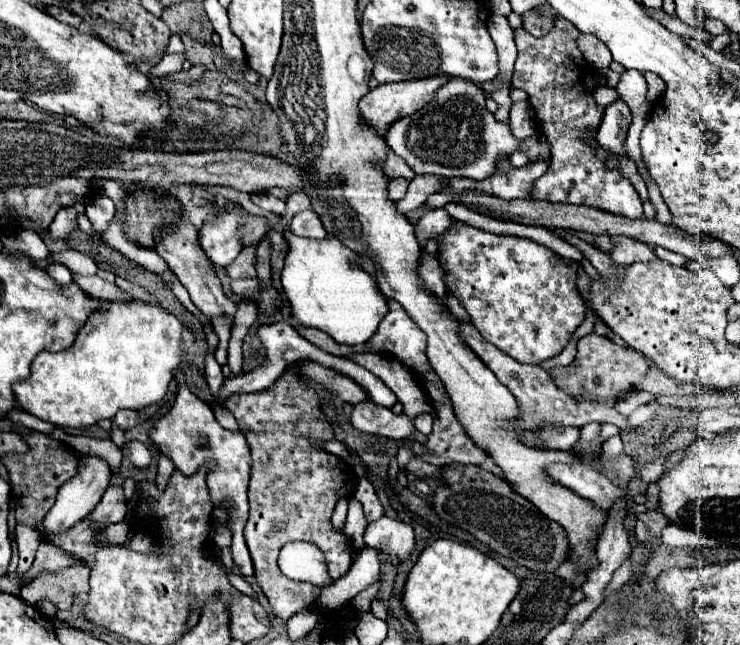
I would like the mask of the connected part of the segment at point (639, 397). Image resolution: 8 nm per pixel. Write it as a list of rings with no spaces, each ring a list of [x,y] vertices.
[[[630,391],[628,395],[624,395],[624,399],[618,399],[618,401],[614,401],[614,409],[616,411],[620,411],[622,415],[628,415],[628,413],[632,413],[634,409],[638,409],[640,405],[644,405],[644,403],[650,403],[654,399],[654,395],[650,395],[650,393],[646,393],[646,391]]]

